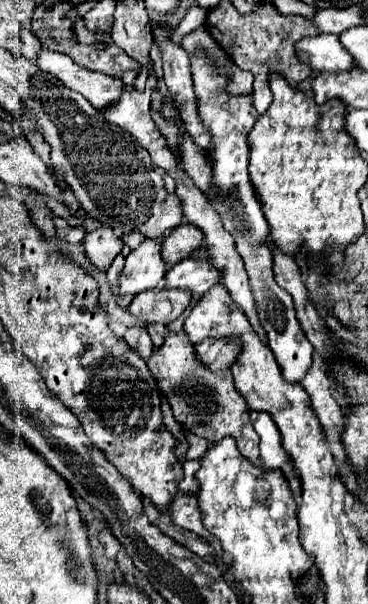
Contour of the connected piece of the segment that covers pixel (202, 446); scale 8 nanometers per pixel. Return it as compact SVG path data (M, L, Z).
M183 429L183 435L187 437L187 443L189 443L189 451L187 453L191 453L193 459L199 459L205 453L205 449L209 447L209 443L205 439L189 433L189 429Z

